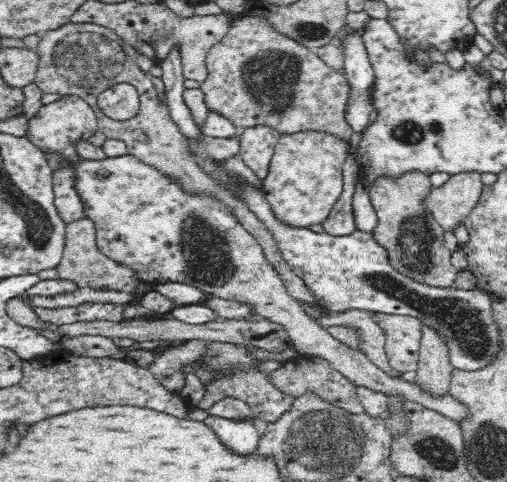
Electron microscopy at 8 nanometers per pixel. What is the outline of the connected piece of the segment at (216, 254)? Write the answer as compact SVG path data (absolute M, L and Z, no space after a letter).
M132 154L114 158L106 157L100 160L85 160L78 158L71 164L75 191L83 202L85 217L95 226L96 248L122 266L127 266L133 277L139 282L162 284L180 282L199 289L207 296L216 296L224 300L233 300L254 305L254 311L262 318L281 324L289 334L291 344L300 355L312 355L326 359L334 370L345 376L357 387L369 388L386 395L398 394L416 401L426 408L438 411L446 417L460 422L467 413L461 402L456 402L450 394L446 396L428 396L421 388L402 378L388 376L376 366L360 349L354 349L334 338L325 328L312 320L298 300L292 298L286 285L277 271L264 256L262 245L244 228L232 207L220 201L220 197L210 193L188 193L184 185L155 166L144 163Z

